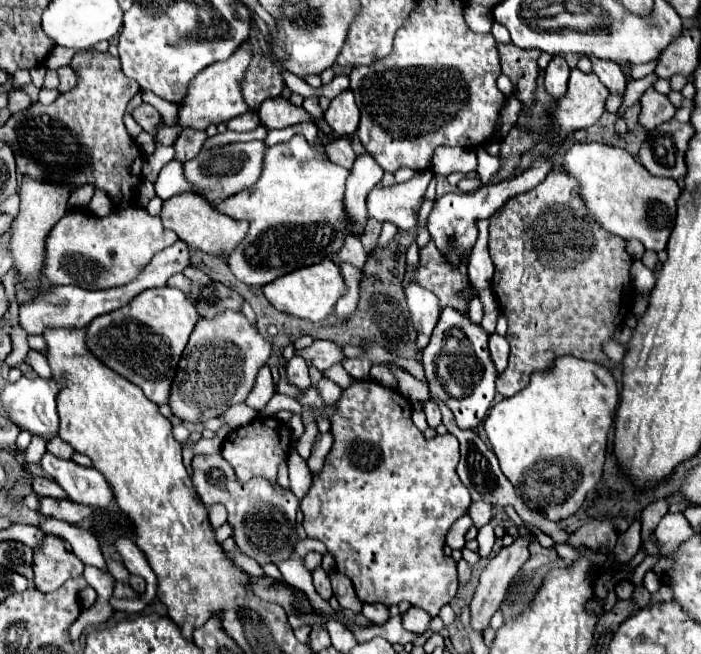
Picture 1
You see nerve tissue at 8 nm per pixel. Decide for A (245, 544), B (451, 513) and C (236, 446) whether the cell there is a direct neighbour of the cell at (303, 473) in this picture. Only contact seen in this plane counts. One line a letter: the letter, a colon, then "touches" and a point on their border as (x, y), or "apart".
A: touches (294, 493)
B: touches (309, 488)
C: touches (290, 449)

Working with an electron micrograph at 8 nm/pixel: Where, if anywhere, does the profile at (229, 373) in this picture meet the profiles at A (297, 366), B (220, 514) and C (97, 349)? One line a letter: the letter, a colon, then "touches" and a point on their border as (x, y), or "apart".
A: apart
B: apart
C: touches (180, 359)

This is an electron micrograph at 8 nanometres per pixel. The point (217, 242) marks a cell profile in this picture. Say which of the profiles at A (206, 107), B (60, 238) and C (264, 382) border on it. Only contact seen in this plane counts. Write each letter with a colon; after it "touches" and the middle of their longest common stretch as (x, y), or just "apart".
A: apart
B: touches (168, 228)
C: apart

